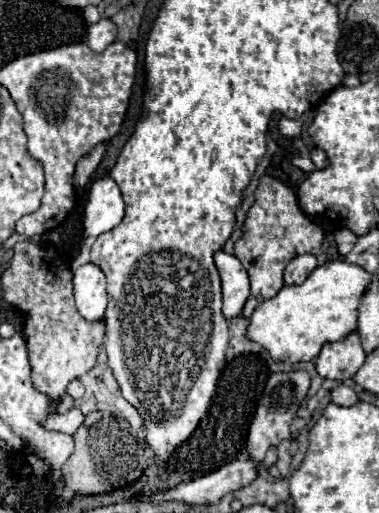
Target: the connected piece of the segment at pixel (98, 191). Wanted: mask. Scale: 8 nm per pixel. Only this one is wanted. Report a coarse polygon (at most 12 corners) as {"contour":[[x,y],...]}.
{"contour":[[111,176],[93,180],[83,200],[83,234],[99,236],[123,220]]}

